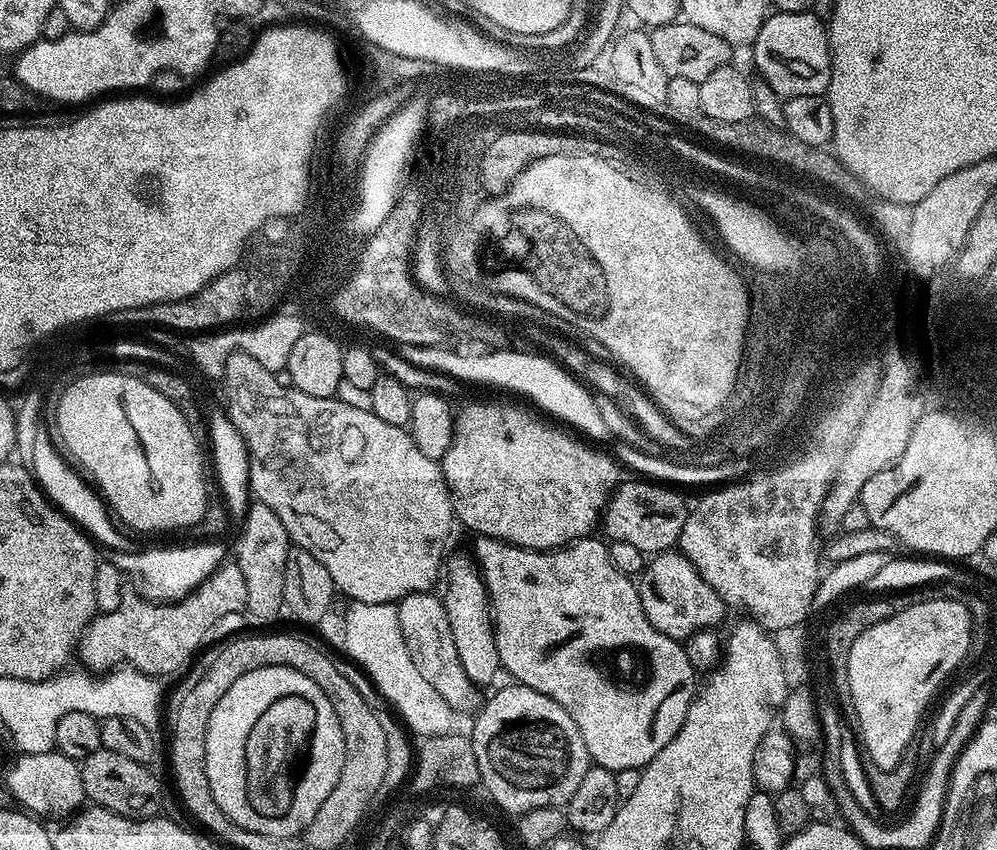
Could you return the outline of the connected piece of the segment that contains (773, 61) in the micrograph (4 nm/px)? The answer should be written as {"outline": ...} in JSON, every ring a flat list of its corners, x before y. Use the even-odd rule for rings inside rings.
{"outline":[[811,10,807,12,773,11,758,30,750,45,752,60,760,71,759,79,769,84,773,94,780,98,789,96,824,96,828,91,832,55,828,45,828,30,825,21,818,19]]}

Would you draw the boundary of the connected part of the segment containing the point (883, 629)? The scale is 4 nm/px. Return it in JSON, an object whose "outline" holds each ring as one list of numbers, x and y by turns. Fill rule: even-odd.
{"outline":[[933,598,933,600,920,600,917,604,916,602,909,603,907,608,903,608,896,615,886,618,874,626,870,626,870,630,862,630,862,634,858,634,858,638,854,638,854,646,850,646,848,651,849,694,852,695,850,708,856,711,856,720,860,723,858,736,862,741,863,751,870,758,874,758,874,766,878,766,884,772,890,765,896,764,896,759,900,758,900,748,905,748,904,744,910,747,908,736,912,736,912,727,916,725,916,716,920,716,920,708,924,708,924,700,928,700,928,696,932,693,932,688,937,688,940,676,944,676,944,672,948,672,948,668,952,668,952,664,956,664,956,660,960,660,969,654,971,634,968,632,968,616,964,616,964,610,967,606,965,604,963,608,960,608,963,603,959,598,948,600]]}

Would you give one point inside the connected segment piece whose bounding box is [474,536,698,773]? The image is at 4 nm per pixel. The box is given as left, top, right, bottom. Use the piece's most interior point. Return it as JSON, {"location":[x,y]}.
{"location":[568,624]}

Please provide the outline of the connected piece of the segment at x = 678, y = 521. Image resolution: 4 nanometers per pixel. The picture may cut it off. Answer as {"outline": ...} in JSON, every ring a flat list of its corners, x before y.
{"outline":[[634,479,636,480,629,484,621,483,608,497,602,513,603,535,609,541,617,540,626,542,629,546,638,546,638,550,646,554,675,549,689,514,689,509,684,508,683,498,678,493,671,492,672,488,663,483]]}

